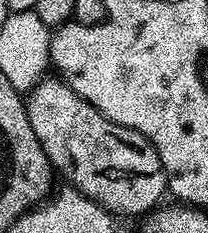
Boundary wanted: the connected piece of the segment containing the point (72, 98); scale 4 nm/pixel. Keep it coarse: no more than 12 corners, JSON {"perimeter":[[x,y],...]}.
{"perimeter":[[55,75],[26,94],[52,170],[110,213],[150,214],[167,173],[145,135]]}

